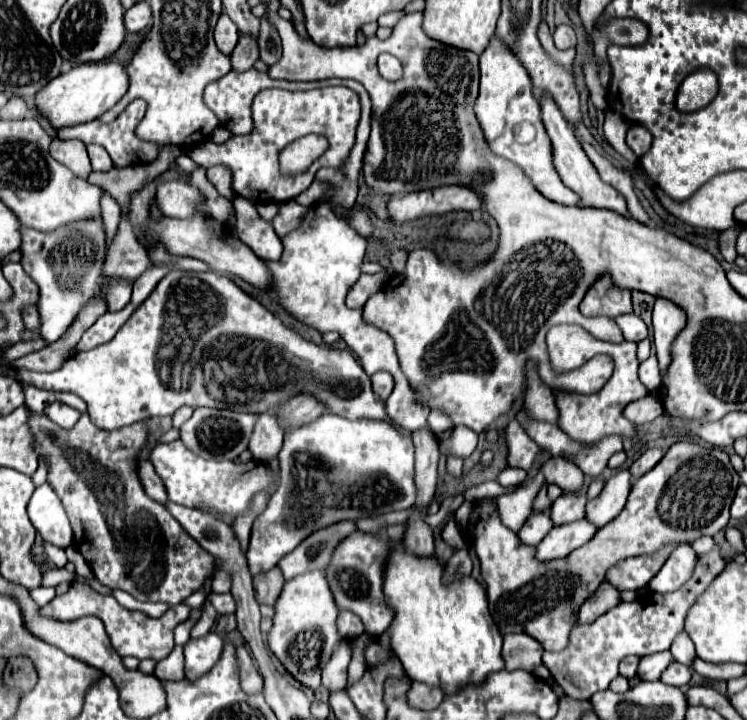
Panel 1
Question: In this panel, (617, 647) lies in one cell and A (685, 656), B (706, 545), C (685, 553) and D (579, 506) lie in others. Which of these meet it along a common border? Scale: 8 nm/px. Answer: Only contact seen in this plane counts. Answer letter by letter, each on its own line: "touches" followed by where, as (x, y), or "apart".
A: touches (674, 638)
B: touches (708, 551)
C: touches (678, 587)
D: apart

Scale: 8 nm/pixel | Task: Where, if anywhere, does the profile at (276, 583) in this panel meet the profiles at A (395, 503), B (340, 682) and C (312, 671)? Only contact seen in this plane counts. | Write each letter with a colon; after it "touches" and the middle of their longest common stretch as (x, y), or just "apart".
A: touches (264, 571)
B: apart
C: touches (280, 593)

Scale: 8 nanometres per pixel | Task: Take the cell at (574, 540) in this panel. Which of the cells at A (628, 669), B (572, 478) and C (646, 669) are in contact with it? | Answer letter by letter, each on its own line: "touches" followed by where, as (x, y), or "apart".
A: apart
B: apart
C: apart

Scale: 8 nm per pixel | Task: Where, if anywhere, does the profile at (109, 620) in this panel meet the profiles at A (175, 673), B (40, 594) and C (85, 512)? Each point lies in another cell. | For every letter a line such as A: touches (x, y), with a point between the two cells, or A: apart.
A: touches (167, 655)
B: touches (49, 602)
C: touches (175, 604)

